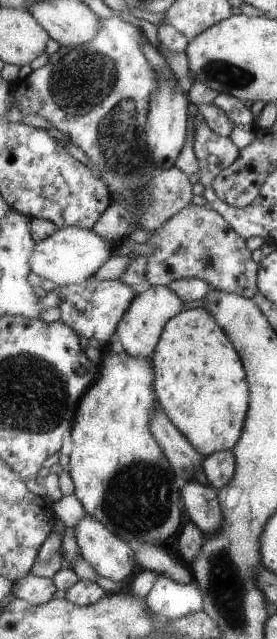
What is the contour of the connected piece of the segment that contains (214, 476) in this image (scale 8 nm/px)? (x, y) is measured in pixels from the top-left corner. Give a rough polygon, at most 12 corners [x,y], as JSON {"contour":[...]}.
{"contour":[[232,450],[202,462],[207,480],[219,491],[237,472]]}

